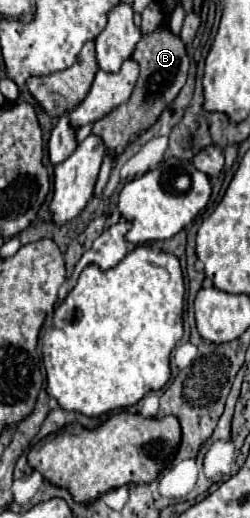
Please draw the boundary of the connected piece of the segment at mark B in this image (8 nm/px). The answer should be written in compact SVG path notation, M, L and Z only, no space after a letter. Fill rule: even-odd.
M158 26L154 32L142 34L132 58L140 64L140 78L136 82L130 100L112 110L110 114L106 114L104 118L100 118L98 122L94 122L92 128L94 134L102 136L106 148L114 150L116 154L120 154L136 134L144 132L158 120L160 112L176 98L176 94L180 92L180 88L186 84L188 78L190 60L186 54L186 46L180 36L170 32L170 28Z

